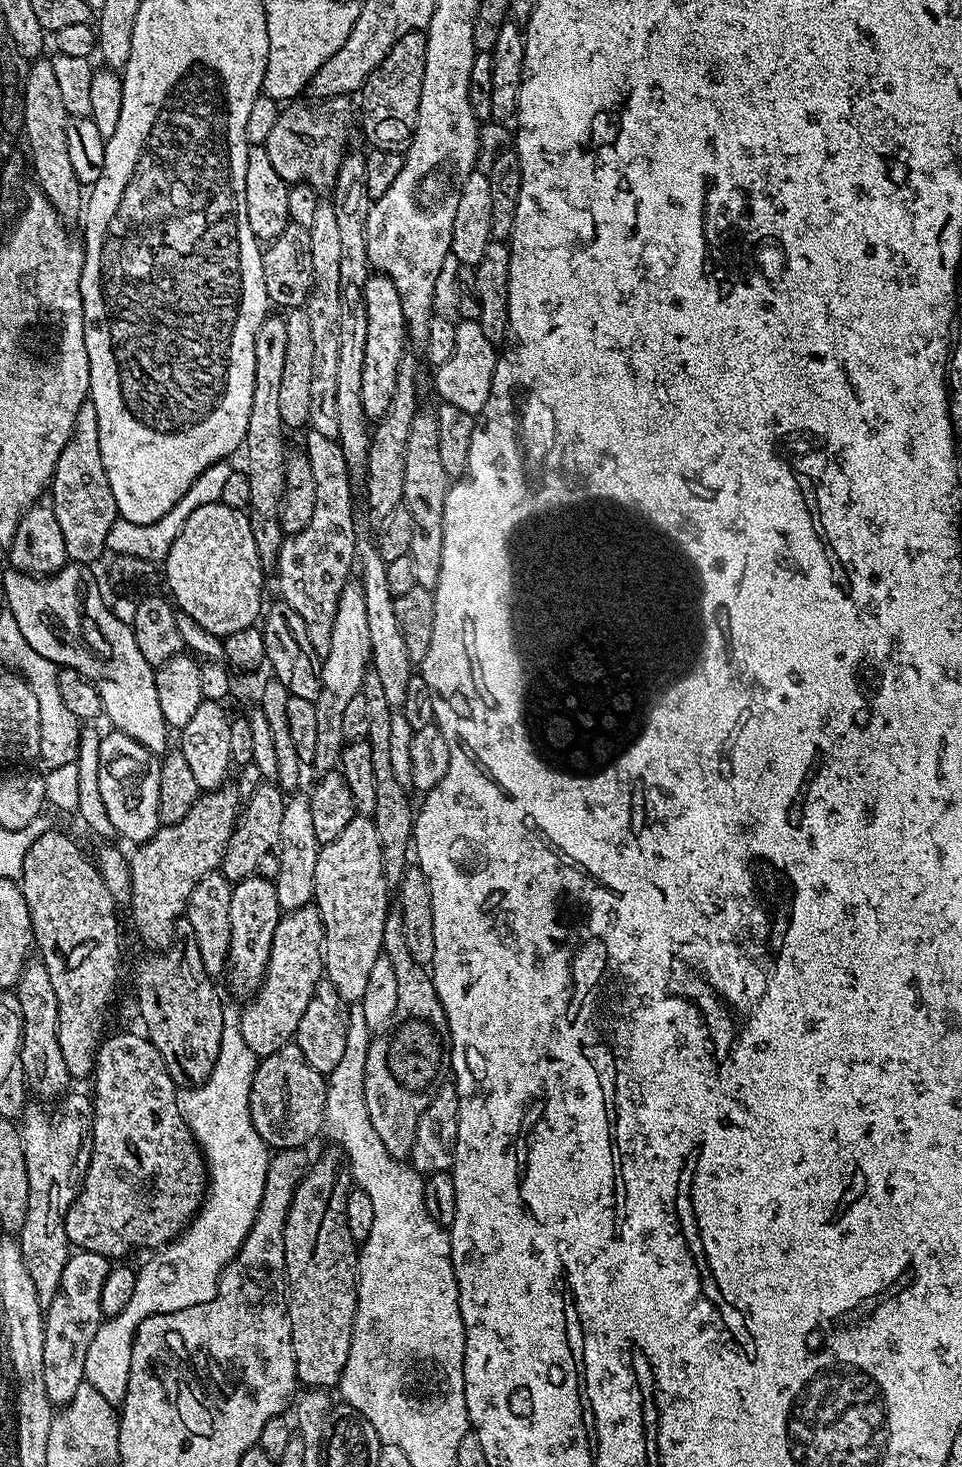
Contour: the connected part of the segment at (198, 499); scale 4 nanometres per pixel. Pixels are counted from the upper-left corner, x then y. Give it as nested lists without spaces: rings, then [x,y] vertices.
[[[220,460],[217,464],[211,464],[206,470],[202,470],[202,474],[198,474],[198,478],[194,478],[190,490],[186,490],[186,494],[182,494],[182,498],[178,498],[178,502],[174,502],[174,506],[170,506],[170,510],[166,510],[166,514],[162,514],[162,518],[154,522],[139,524],[118,518],[114,526],[110,526],[110,534],[106,534],[107,551],[117,556],[130,555],[147,562],[167,561],[170,546],[174,546],[174,538],[178,538],[182,526],[186,526],[186,518],[190,518],[190,514],[194,514],[198,506],[220,503],[222,489],[226,487],[226,481],[230,479],[233,471],[233,465],[228,460]]]

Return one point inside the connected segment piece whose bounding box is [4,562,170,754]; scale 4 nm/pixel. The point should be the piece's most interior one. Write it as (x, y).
(63, 616)

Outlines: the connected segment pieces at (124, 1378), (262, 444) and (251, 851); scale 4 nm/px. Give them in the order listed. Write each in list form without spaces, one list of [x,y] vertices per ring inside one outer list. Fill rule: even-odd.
[[[232,1010],[225,1011],[220,1053],[210,1078],[205,1084],[185,1087],[178,1096],[184,1123],[188,1125],[188,1130],[192,1133],[192,1138],[206,1161],[206,1191],[200,1210],[175,1240],[169,1240],[159,1251],[149,1255],[152,1257],[144,1265],[139,1265],[134,1282],[134,1296],[130,1298],[130,1302],[126,1302],[126,1310],[122,1310],[122,1314],[117,1316],[107,1317],[96,1327],[95,1332],[87,1337],[90,1350],[86,1350],[84,1379],[87,1384],[94,1386],[94,1390],[98,1390],[98,1394],[102,1394],[102,1398],[106,1398],[106,1402],[114,1406],[123,1405],[126,1398],[128,1379],[132,1369],[134,1334],[140,1323],[154,1314],[170,1314],[178,1310],[186,1310],[190,1306],[210,1304],[216,1297],[222,1270],[238,1254],[242,1242],[246,1242],[254,1226],[254,1218],[260,1209],[266,1186],[270,1159],[268,1145],[262,1142],[262,1138],[258,1138],[258,1130],[254,1130],[250,1122],[248,1095],[257,1063],[258,1058],[252,1053],[250,1046],[246,1046],[242,1038],[239,1015],[235,1011],[232,1013]]]
[[[283,315],[264,317],[258,334],[254,334],[254,399],[250,402],[250,426],[243,447],[248,448],[248,481],[250,502],[246,509],[248,521],[254,530],[254,546],[258,546],[260,565],[266,570],[276,567],[276,559],[282,550],[285,532],[280,525],[280,503],[286,486],[286,466],[289,453],[284,452],[286,429],[278,407],[282,390],[282,369],[286,366],[286,319]]]
[[[261,782],[250,800],[242,804],[225,848],[222,863],[222,876],[225,881],[235,882],[246,878],[272,880],[278,874],[278,837],[285,799],[285,793],[275,783]]]

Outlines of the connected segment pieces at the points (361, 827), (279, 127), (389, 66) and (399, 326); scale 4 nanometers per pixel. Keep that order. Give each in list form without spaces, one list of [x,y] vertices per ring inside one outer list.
[[[357,815],[334,838],[334,842],[323,845],[318,854],[318,866],[314,870],[314,903],[320,912],[324,927],[324,976],[332,983],[334,990],[338,990],[341,1000],[358,1002],[362,993],[366,991],[366,981],[370,979],[370,970],[374,962],[382,954],[384,947],[384,927],[390,911],[388,905],[388,891],[390,885],[384,877],[384,863],[382,862],[382,846],[378,842],[378,830],[374,822],[367,816]]]
[[[346,96],[308,102],[305,108],[300,102],[289,103],[263,144],[274,170],[278,170],[278,175],[289,186],[308,184],[321,194],[327,193],[336,185],[338,166],[342,166],[344,153],[350,148],[348,131],[352,128],[352,112],[354,116],[353,101]]]
[[[417,30],[402,34],[394,42],[390,54],[370,74],[359,93],[358,112],[364,115],[364,136],[372,148],[404,152],[412,140],[418,118],[418,102],[422,98],[422,74],[426,70],[426,35]]]
[[[369,275],[364,287],[366,298],[366,359],[362,366],[362,410],[369,421],[381,420],[390,410],[394,388],[398,386],[398,362],[402,360],[409,343],[408,323],[402,314],[402,298],[398,298],[398,286],[388,276]]]

